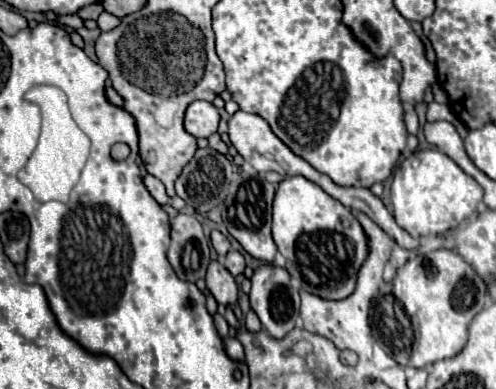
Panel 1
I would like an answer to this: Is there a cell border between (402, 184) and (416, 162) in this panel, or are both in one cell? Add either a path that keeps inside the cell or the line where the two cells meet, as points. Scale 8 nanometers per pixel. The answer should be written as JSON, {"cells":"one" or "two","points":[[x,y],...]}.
{"cells":"one","points":[[408,162]]}

